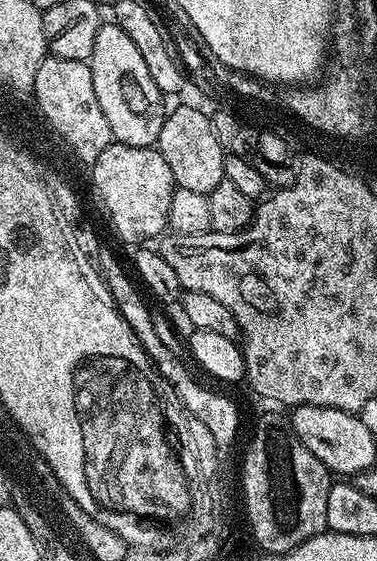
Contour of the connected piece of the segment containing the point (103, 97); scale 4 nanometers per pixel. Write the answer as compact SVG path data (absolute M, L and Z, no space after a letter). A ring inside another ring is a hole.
M105 22L97 29L87 63L100 108L158 108L163 104L163 93L159 86L155 86L155 78L151 78L151 70L147 70L147 62L143 62L139 46L135 46L120 23Z

